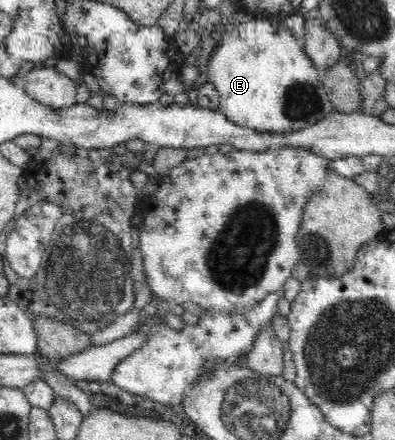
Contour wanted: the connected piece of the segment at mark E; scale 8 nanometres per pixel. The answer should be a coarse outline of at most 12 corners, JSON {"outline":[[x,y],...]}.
{"outline":[[240,16],[204,67],[218,110],[259,133],[335,111],[280,19]]}

